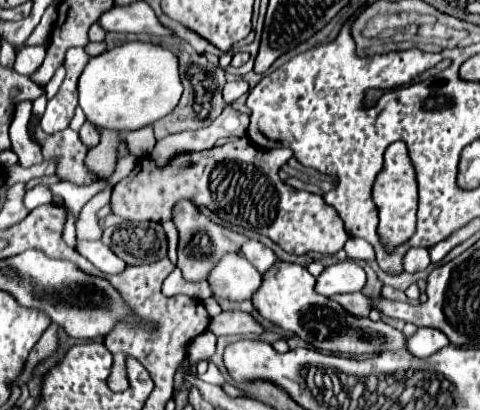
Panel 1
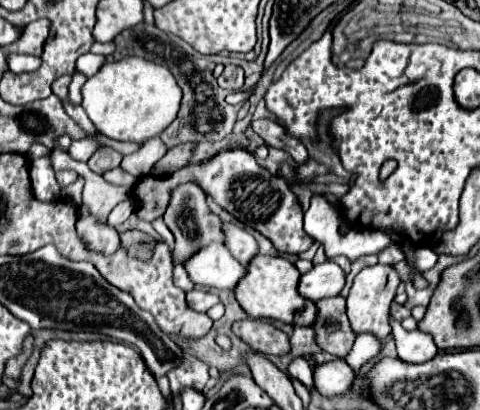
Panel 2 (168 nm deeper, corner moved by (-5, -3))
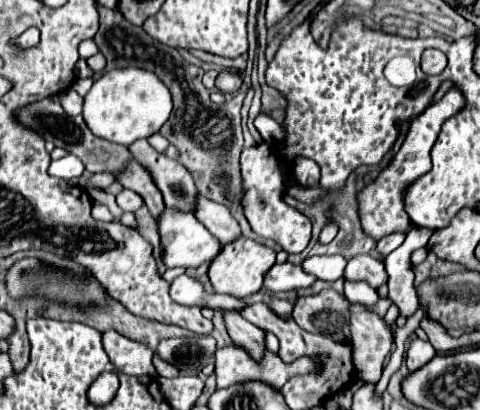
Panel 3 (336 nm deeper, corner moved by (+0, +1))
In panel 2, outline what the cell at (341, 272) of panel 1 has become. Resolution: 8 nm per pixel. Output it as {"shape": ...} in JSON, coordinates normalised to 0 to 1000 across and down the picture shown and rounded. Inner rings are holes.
{"shape":[[[679,637],[667,646],[654,646],[650,661],[633,666],[625,676],[625,715],[638,729],[667,734],[675,724],[696,724],[708,720],[708,710],[721,695],[721,666],[708,646],[696,637]]]}

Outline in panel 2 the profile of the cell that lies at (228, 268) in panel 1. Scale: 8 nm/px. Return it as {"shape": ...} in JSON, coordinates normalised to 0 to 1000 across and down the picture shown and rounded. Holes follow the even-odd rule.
{"shape":[[[438,593],[421,612],[413,612],[400,632],[383,641],[392,671],[408,695],[425,695],[433,705],[488,705],[492,685],[517,666],[508,646],[500,646],[483,617],[458,593]]]}

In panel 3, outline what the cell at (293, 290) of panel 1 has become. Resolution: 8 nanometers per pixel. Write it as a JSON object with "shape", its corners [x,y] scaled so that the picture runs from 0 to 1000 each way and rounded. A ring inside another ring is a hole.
{"shape":[[[502,573],[481,598],[469,598],[460,607],[456,627],[448,627],[448,637],[440,637],[435,680],[444,690],[448,715],[473,715],[485,724],[515,724],[515,720],[535,715],[544,705],[548,676],[565,656],[565,641],[573,641],[573,612],[569,607]]]}

